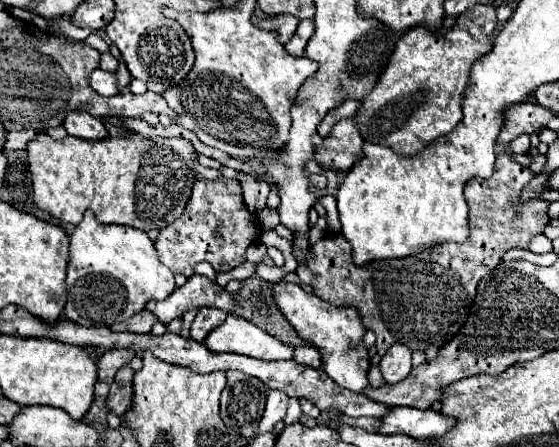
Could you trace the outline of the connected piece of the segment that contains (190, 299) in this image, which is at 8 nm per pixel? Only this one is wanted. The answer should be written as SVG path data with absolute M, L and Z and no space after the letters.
M193 275L183 287L177 287L165 301L151 301L145 309L167 325L173 319L183 317L183 313L187 313L189 309L201 307L217 307L231 313L235 303L233 295L227 293L223 287L203 275Z

